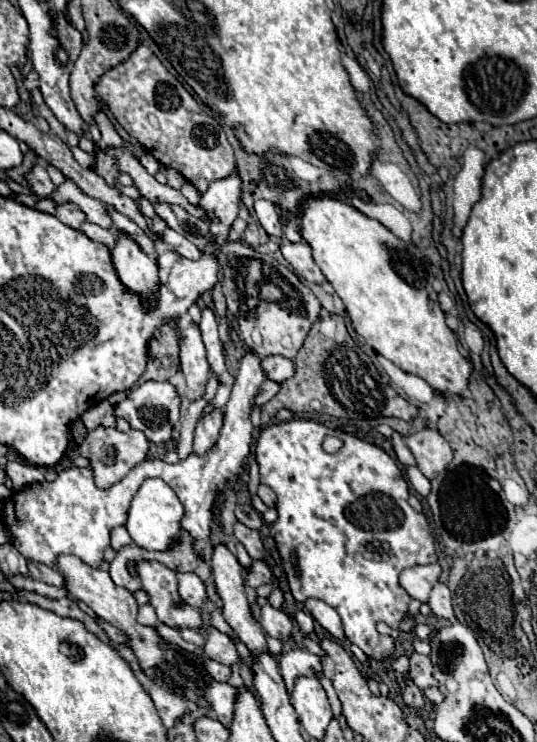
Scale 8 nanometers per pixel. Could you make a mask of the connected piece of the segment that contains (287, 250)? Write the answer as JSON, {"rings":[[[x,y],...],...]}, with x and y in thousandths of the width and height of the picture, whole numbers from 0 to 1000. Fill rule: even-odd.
{"rings":[[[529,325],[521,330],[521,338],[525,338],[529,349],[544,357],[544,363],[555,373],[570,376],[574,381],[600,381],[603,379],[600,365],[581,352],[581,338],[577,338],[577,330],[570,325],[559,325],[559,327]]]}

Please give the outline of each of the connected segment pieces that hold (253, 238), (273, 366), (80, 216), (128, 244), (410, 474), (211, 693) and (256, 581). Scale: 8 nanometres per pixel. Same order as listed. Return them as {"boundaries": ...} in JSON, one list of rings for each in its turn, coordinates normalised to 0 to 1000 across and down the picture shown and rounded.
{"boundaries":[[[[462,298],[462,306],[458,306],[458,311],[454,311],[454,325],[466,330],[466,333],[480,333],[484,327],[484,319],[480,319],[480,303],[473,301],[473,298]]],[[[495,481],[488,484],[488,500],[495,503],[495,511],[525,516],[547,505],[547,489],[529,481]]],[[[130,271],[104,279],[104,292],[108,292],[119,303],[130,303],[134,309],[149,309],[149,303],[160,298],[156,284],[153,284],[145,276],[130,274]]],[[[223,317],[212,338],[209,338],[212,360],[220,365],[223,379],[272,406],[272,411],[287,411],[287,395],[294,395],[294,360],[291,354],[264,341],[264,336],[235,317]]],[[[756,629],[756,643],[764,648],[764,654],[786,667],[793,670],[801,664],[801,648],[775,632],[775,629]]],[[[391,918],[391,923],[380,929],[380,942],[391,947],[391,953],[399,956],[406,972],[413,977],[428,977],[432,972],[432,958],[436,958],[436,937],[439,929],[425,920],[410,920],[410,918]]],[[[469,756],[469,761],[458,770],[458,788],[462,791],[480,791],[488,786],[499,786],[507,780],[507,770],[492,756]]]]}

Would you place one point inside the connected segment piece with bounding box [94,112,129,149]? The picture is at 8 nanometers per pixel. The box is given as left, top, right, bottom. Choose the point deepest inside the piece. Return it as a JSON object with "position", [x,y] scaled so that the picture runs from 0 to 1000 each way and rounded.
{"position":[203,182]}

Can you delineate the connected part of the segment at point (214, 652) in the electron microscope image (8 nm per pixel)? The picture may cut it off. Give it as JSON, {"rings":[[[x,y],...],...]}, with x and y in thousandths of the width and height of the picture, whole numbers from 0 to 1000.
{"rings":[[[387,848],[384,864],[380,864],[380,880],[413,896],[432,896],[443,891],[436,867],[425,861],[425,856],[417,856],[402,848]]]}

